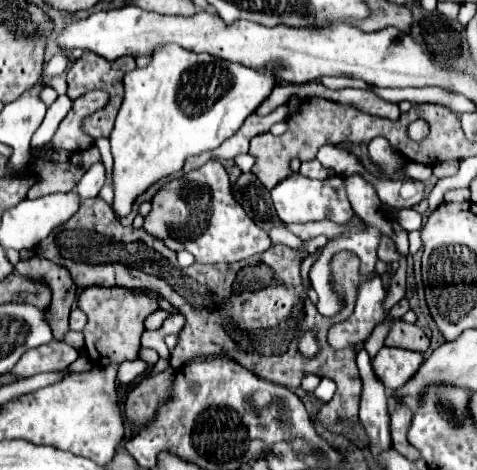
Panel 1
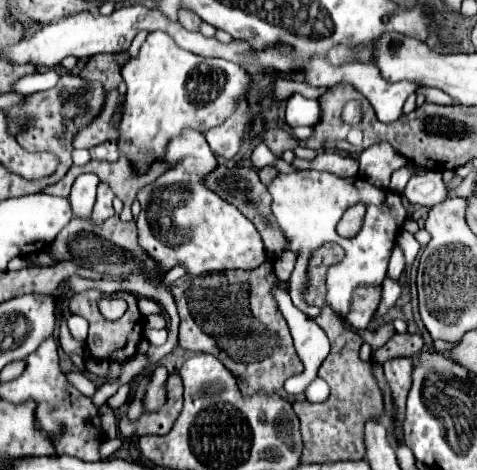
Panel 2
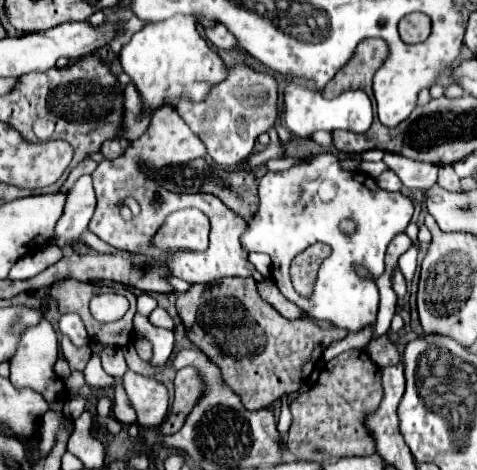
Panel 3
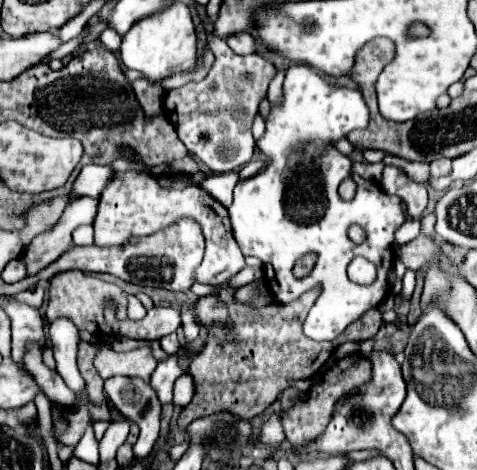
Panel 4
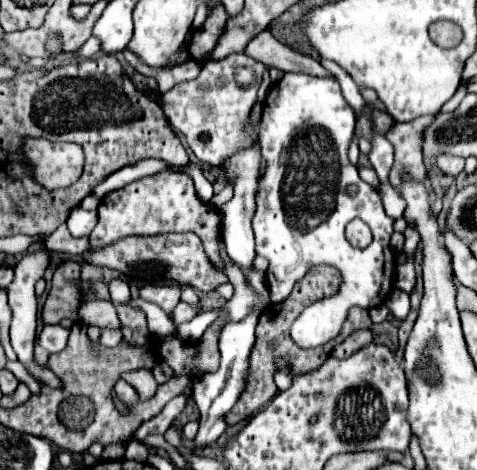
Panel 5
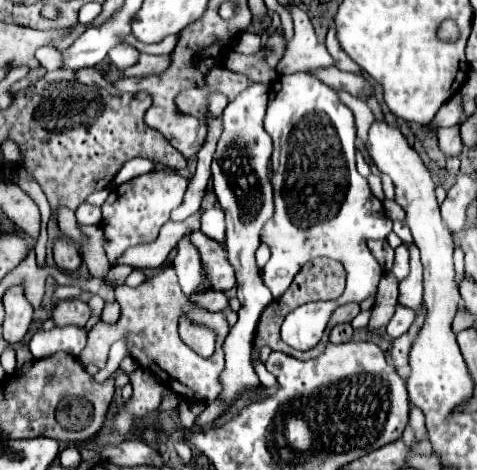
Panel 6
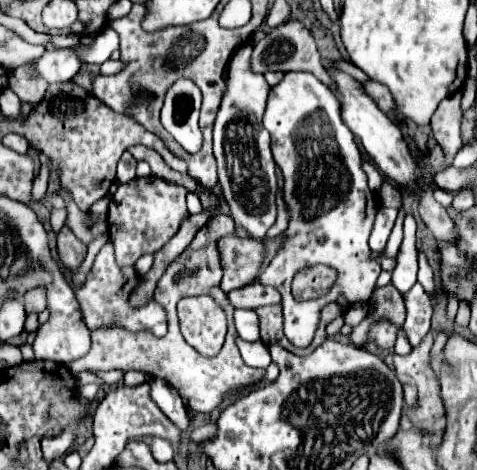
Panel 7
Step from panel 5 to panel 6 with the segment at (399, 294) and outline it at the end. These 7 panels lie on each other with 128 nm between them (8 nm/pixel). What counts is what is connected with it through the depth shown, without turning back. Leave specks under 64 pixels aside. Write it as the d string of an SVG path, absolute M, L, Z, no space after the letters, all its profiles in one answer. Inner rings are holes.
M398 304L398 306L396 306L396 314L392 316L392 320L390 320L390 322L388 322L388 326L386 326L388 336L390 336L392 340L400 338L402 334L406 334L406 332L408 332L408 328L410 328L412 320L414 320L414 312Z

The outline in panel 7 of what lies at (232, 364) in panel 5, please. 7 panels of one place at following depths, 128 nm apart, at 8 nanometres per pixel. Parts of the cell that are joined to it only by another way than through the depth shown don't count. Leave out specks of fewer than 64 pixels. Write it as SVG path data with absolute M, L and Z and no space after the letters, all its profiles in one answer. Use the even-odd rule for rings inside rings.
M242 44L226 68L226 90L214 122L214 156L218 162L218 178L222 198L230 206L236 222L236 236L262 238L276 220L276 162L270 152L270 134L262 126L266 98L270 92L262 74L252 72L252 46Z

